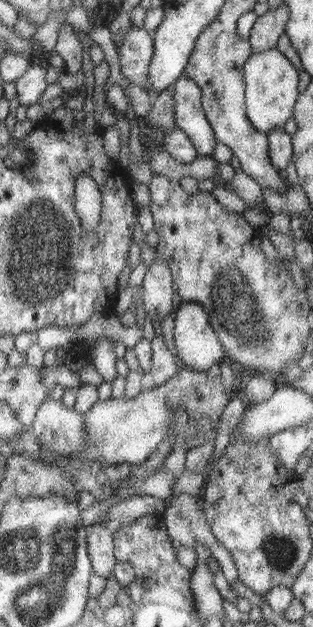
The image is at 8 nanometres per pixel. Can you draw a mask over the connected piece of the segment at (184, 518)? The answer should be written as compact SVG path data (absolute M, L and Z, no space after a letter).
M182 493L177 496L173 495L170 507L168 507L163 514L169 536L171 539L180 542L180 544L188 548L194 548L196 543L201 543L204 547L208 547L214 558L216 558L219 563L222 563L222 565L226 565L226 569L224 569L224 571L226 571L226 578L232 583L232 587L238 590L240 598L246 599L251 606L258 607L261 611L263 604L266 602L266 598L254 594L253 591L248 589L240 580L240 573L235 558L232 556L232 552L230 552L230 548L226 548L226 544L224 544L222 540L216 538L216 534L214 534L210 523L208 523L208 519L206 519L204 505L200 505L200 503L198 505L198 501L199 500L195 495L189 493Z

